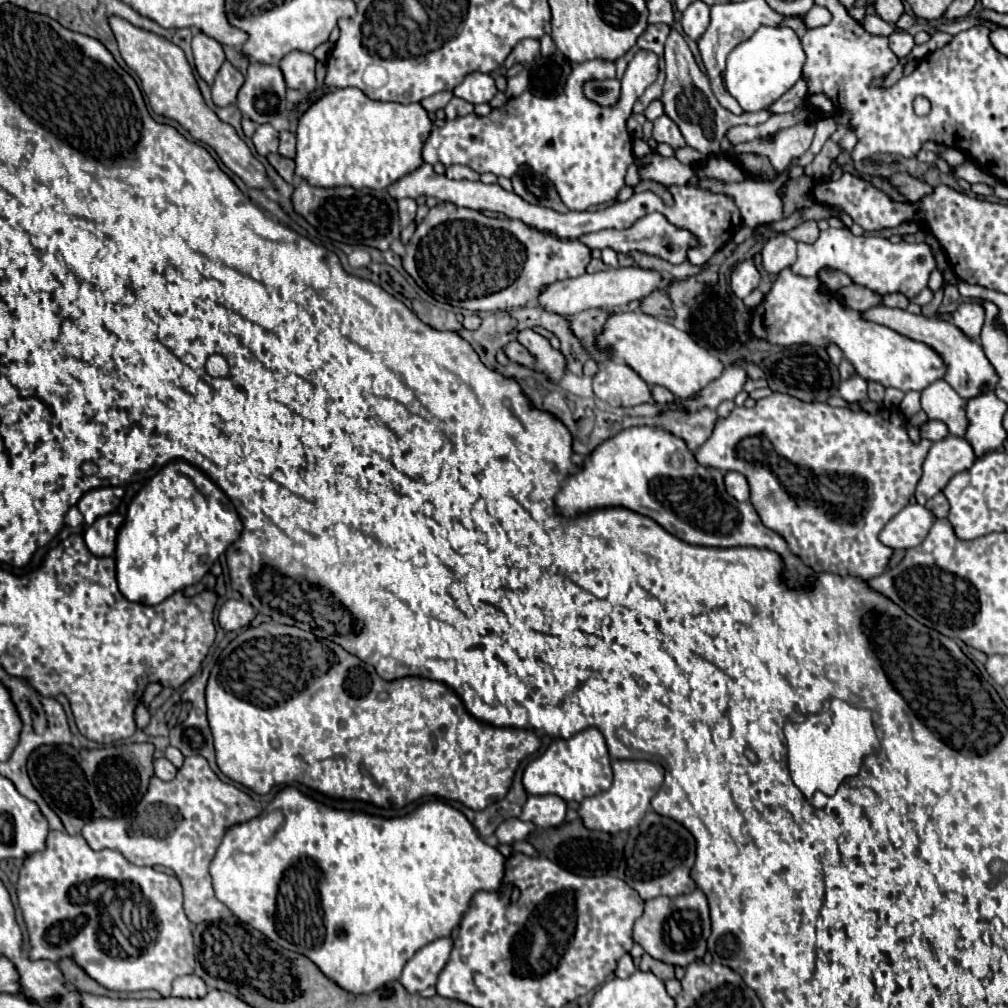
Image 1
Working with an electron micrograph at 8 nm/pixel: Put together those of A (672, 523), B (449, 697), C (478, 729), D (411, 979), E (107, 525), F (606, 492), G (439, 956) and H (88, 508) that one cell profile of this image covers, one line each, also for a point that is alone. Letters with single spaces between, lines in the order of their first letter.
A F
B C
D G
E
H

